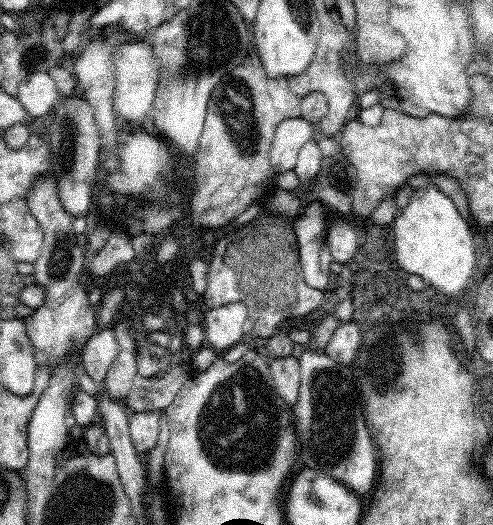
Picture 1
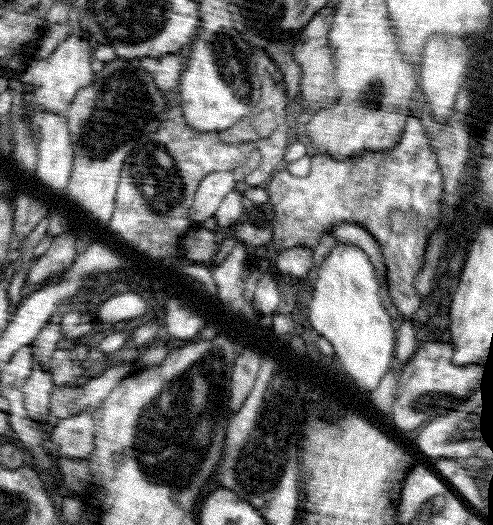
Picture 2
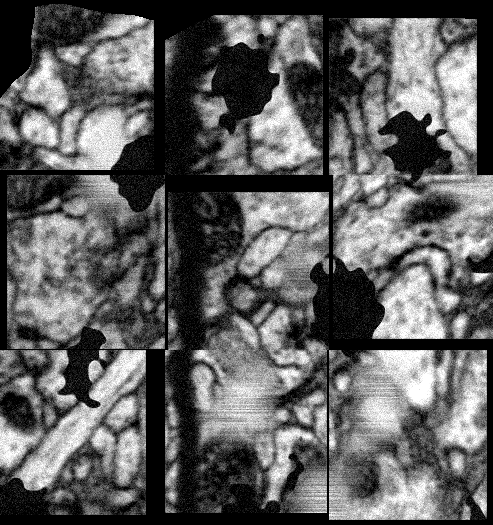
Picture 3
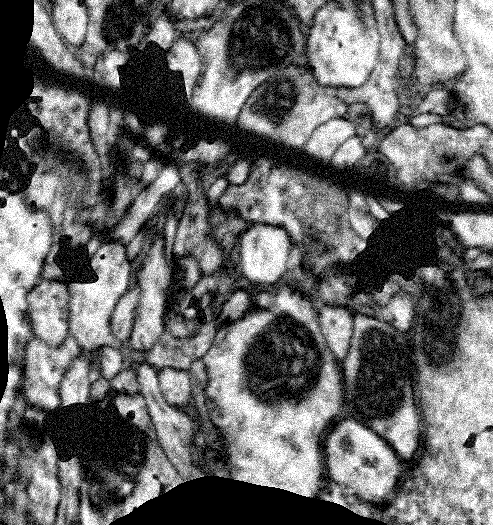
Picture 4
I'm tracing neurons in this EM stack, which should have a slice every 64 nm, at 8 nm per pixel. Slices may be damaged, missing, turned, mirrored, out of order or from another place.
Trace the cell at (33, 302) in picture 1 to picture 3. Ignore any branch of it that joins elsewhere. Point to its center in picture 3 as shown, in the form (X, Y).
(37, 359)

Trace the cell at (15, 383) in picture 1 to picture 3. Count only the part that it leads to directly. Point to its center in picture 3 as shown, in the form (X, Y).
(17, 431)

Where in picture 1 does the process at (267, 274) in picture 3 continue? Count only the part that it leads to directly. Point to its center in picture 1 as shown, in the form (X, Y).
(309, 164)

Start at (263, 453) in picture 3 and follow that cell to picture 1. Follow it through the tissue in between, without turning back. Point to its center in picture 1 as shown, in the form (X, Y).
(286, 373)

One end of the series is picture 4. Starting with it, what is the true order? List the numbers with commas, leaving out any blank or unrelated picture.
4, 1, 2, 3

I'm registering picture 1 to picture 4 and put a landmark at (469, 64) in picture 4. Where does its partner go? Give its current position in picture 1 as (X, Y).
(412, 50)

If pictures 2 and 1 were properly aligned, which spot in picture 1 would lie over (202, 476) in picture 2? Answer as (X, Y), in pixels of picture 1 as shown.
(277, 463)

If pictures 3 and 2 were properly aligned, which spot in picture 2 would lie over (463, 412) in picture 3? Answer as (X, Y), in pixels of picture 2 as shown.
(405, 400)

